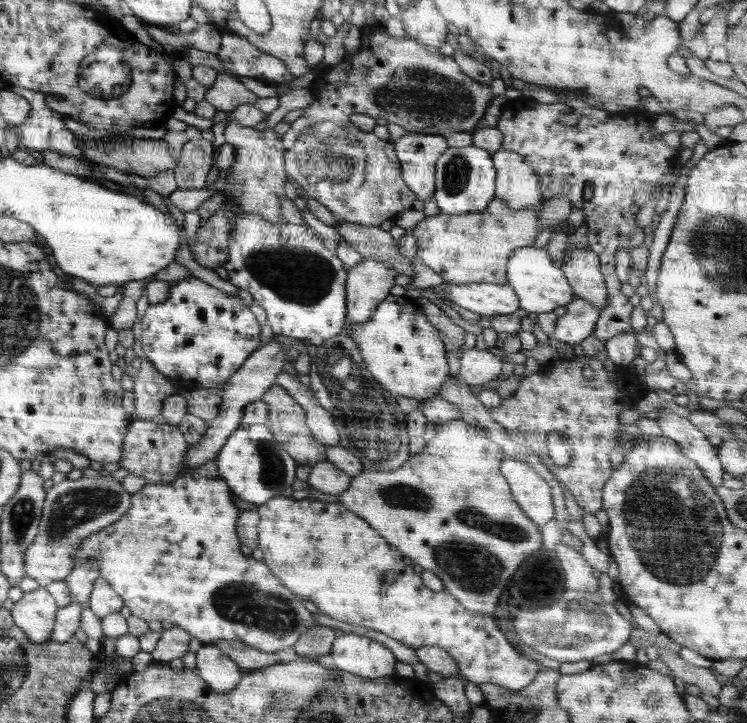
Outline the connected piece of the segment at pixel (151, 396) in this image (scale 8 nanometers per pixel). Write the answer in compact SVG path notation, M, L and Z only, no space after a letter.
M146 358L141 360L141 367L133 376L135 411L133 420L150 420L161 414L163 400L176 394L179 384L158 372Z

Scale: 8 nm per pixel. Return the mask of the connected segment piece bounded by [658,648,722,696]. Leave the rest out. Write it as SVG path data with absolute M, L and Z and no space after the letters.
M659 649L660 660L666 662L671 672L679 676L693 690L701 690L704 693L718 696L722 690L722 684L718 683L716 675L710 669L691 665L682 659L678 652L670 652L668 649Z

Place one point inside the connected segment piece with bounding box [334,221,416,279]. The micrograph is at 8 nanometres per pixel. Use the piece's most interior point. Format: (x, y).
(372, 242)

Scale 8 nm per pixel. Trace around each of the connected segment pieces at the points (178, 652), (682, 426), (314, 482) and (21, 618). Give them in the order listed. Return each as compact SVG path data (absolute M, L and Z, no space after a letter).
M178 625L164 629L156 648L151 652L153 660L156 663L167 664L174 658L182 658L189 651L188 644L190 644L191 638L192 636Z
M658 408L660 418L656 421L662 429L662 436L679 444L682 454L691 458L703 470L705 477L714 488L723 484L724 472L717 447L712 446L708 437L695 428L687 418L681 418L666 408Z
M326 460L311 467L308 483L310 487L326 494L338 495L351 483L352 477L340 470L335 464Z
M38 587L32 592L25 592L23 596L14 603L11 612L11 618L15 625L25 632L30 642L34 644L44 644L49 641L55 623L58 605L45 587Z

